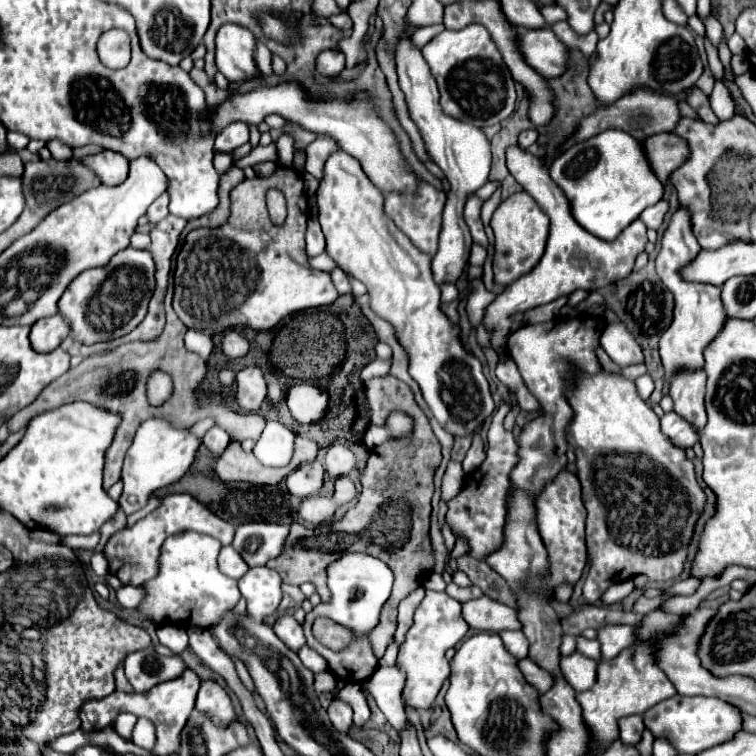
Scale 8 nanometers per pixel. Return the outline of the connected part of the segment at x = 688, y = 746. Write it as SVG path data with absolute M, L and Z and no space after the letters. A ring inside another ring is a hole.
M674 695L644 713L646 727L654 733L654 737L666 737L678 753L698 755L710 747L730 741L742 729L742 711L722 699L714 697L686 697Z

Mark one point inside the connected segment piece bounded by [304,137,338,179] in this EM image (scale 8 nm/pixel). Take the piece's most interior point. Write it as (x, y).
(316, 153)

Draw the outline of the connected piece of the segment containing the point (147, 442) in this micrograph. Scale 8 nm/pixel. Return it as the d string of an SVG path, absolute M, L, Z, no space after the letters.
M146 419L138 427L134 441L124 459L124 467L122 467L124 491L118 499L122 511L130 515L142 509L156 489L166 487L178 481L180 477L184 477L196 459L198 447L200 447L200 439L192 435L188 429L178 429L168 419Z

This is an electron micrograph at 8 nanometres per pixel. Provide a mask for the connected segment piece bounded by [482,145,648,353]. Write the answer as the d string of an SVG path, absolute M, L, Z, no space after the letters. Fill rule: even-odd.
M512 145L506 149L506 167L510 175L538 201L542 211L550 217L550 235L548 235L550 241L538 265L528 275L518 277L512 285L508 285L502 293L498 293L496 299L484 311L482 323L488 331L492 331L490 343L496 353L502 353L506 349L508 337L518 327L522 327L522 323L514 321L516 313L524 313L538 305L546 305L562 295L574 293L576 289L594 291L608 283L624 279L626 275L630 275L636 257L644 251L648 243L646 225L640 219L632 221L614 241L598 239L592 233L588 233L584 227L580 227L572 217L570 201L566 199L564 191L554 181L550 181L544 157L536 157L526 149L522 149L520 145Z

